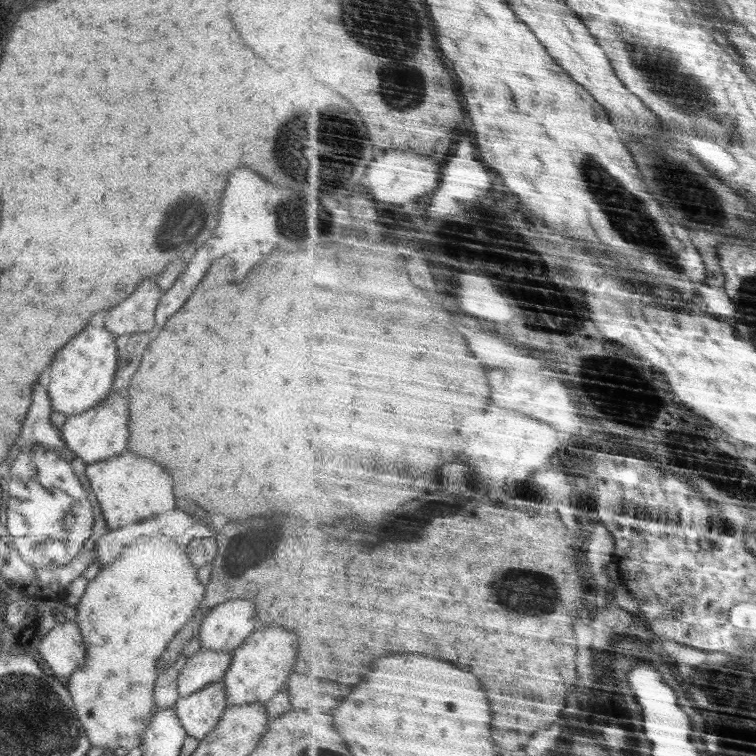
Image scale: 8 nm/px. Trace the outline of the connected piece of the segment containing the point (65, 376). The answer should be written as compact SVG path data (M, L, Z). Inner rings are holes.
M96 319L86 330L76 334L49 364L50 382L47 387L52 410L64 413L67 417L77 415L101 404L110 393L114 374L118 370L118 347L115 338Z

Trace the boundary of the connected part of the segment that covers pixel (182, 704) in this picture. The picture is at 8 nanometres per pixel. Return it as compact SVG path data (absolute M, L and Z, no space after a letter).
M219 680L204 686L199 692L178 698L176 715L186 729L186 734L198 741L218 724L227 707L226 685Z

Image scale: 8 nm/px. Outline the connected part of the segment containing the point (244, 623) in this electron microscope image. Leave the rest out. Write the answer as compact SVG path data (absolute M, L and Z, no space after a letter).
M228 599L209 609L199 626L200 646L233 652L259 627L256 605L248 599Z

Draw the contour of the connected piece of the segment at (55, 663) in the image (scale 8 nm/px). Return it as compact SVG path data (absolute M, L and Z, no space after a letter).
M76 622L59 623L40 640L36 651L54 676L69 677L86 662L86 643Z

